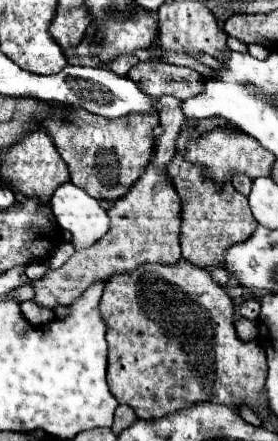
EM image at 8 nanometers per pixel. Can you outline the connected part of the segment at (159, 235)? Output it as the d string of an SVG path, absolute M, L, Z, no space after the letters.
M165 95L159 99L159 103L159 119L163 133L155 141L155 155L145 167L145 173L141 173L141 177L131 185L131 189L123 197L113 201L113 205L107 209L111 229L95 245L87 249L77 249L59 269L47 273L37 281L31 281L35 289L33 301L39 307L55 309L57 305L71 305L81 297L85 289L89 289L95 283L105 283L113 275L133 273L139 265L145 263L175 265L181 259L181 199L171 177L167 175L167 165L177 153L175 145L179 133L183 131L185 117L179 111L179 99Z

